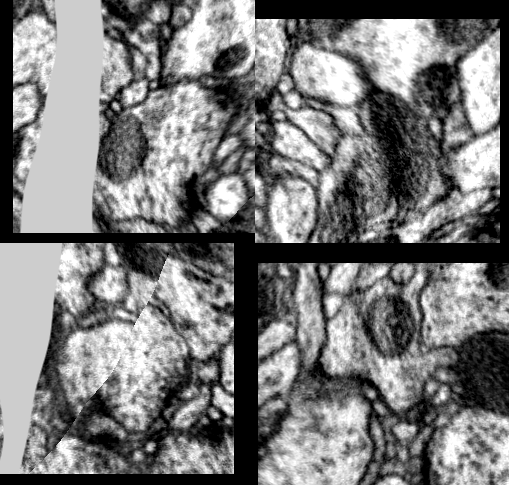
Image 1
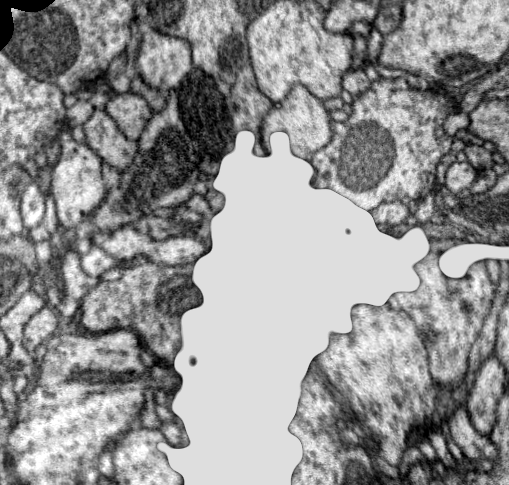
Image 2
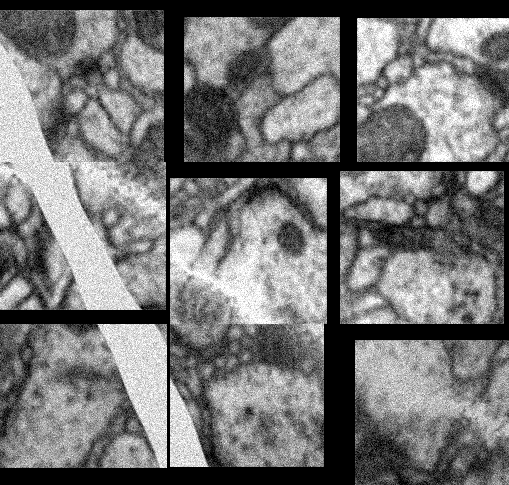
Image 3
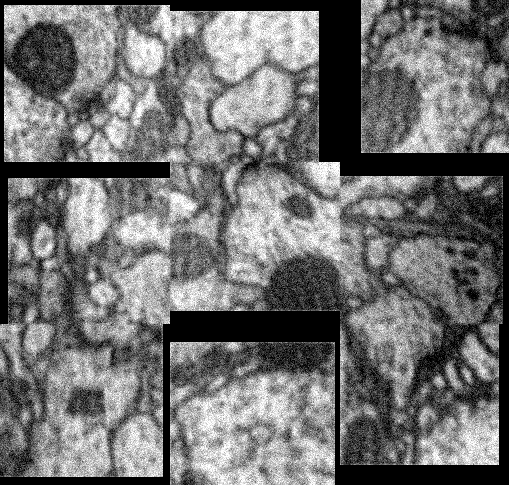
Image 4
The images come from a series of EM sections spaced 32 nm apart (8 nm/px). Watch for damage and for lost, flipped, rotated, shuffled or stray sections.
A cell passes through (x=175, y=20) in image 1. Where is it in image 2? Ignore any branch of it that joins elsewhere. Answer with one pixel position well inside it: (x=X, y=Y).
(x=389, y=19)

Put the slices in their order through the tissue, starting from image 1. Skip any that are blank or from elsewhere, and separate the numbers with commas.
1, 3, 2, 4

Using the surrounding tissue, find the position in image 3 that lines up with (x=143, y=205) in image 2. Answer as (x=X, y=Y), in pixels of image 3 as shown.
(x=143, y=169)

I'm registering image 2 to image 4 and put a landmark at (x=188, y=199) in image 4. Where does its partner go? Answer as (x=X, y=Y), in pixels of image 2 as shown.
(x=194, y=245)

